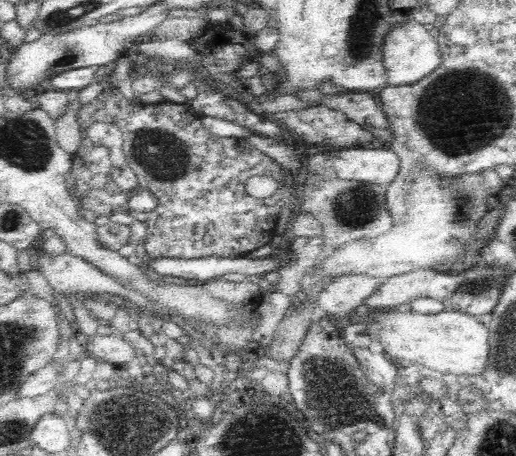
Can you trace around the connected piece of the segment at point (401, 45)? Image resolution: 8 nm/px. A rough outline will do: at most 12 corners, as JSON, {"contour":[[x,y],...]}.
{"contour":[[407,17],[391,25],[381,54],[392,86],[441,65],[440,47]]}

